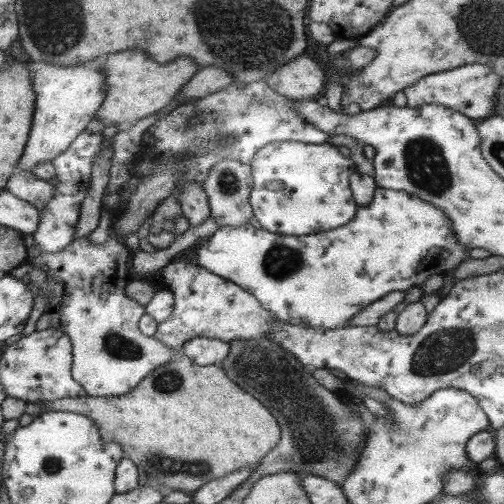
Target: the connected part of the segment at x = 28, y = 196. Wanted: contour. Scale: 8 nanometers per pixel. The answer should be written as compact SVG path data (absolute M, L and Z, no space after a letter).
M16 170L7 180L5 189L33 204L39 211L55 195L55 188L48 181L36 178L36 175L28 170Z

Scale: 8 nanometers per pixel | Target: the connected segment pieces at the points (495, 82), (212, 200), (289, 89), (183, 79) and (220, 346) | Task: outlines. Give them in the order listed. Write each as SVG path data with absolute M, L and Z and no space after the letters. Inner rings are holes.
M465 64L450 70L430 73L406 87L406 107L416 108L423 104L442 104L442 106L461 112L472 120L486 119L494 112L494 96L500 88L500 76L482 64Z
M223 158L210 169L203 188L209 200L211 218L214 219L218 227L242 226L254 216L253 208L249 203L252 187L253 178L250 164L242 164L233 158Z
M300 55L267 75L265 81L274 92L294 100L310 99L325 90L326 74L316 61Z
M138 50L108 54L106 60L98 66L103 70L107 87L102 106L96 111L95 117L105 125L118 124L122 128L135 124L141 118L146 118L172 103L179 90L201 68L190 58L178 58L162 66Z
M194 337L183 344L181 354L196 364L208 366L220 364L229 355L230 349L229 342L218 338Z

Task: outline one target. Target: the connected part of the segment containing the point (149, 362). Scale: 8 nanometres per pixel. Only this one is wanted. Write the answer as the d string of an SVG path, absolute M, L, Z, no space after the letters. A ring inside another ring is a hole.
M112 232L104 244L94 245L88 241L88 235L74 239L60 252L36 253L32 234L24 235L28 251L25 263L30 264L30 272L26 281L37 295L46 295L49 298L47 311L55 329L65 332L71 340L73 359L71 376L76 380L88 396L122 396L138 387L147 375L155 368L173 360L177 355L166 343L154 336L146 336L139 329L139 320L145 314L145 308L137 300L126 296L125 286L138 278L132 270L131 258L134 254L128 250L125 240L120 240ZM40 266L48 266L48 273Z

